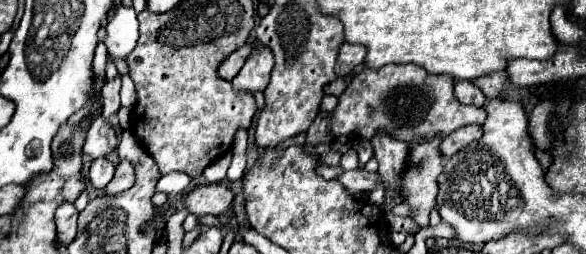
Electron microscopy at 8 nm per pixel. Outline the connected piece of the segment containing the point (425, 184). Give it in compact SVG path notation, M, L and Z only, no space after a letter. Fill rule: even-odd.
M441 138L427 140L425 144L413 144L411 164L403 178L403 192L409 198L407 206L415 210L413 220L425 228L429 226L429 212L435 208L437 176L443 170L443 156L439 152Z

